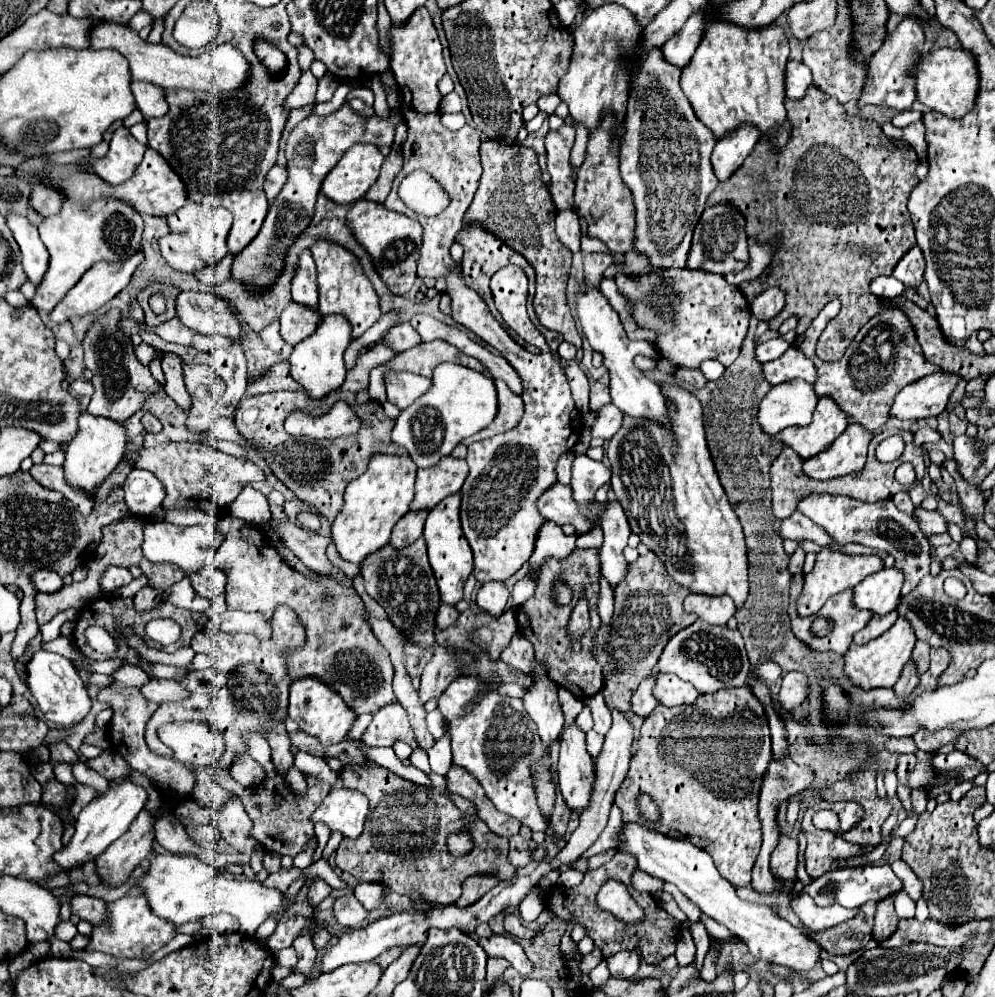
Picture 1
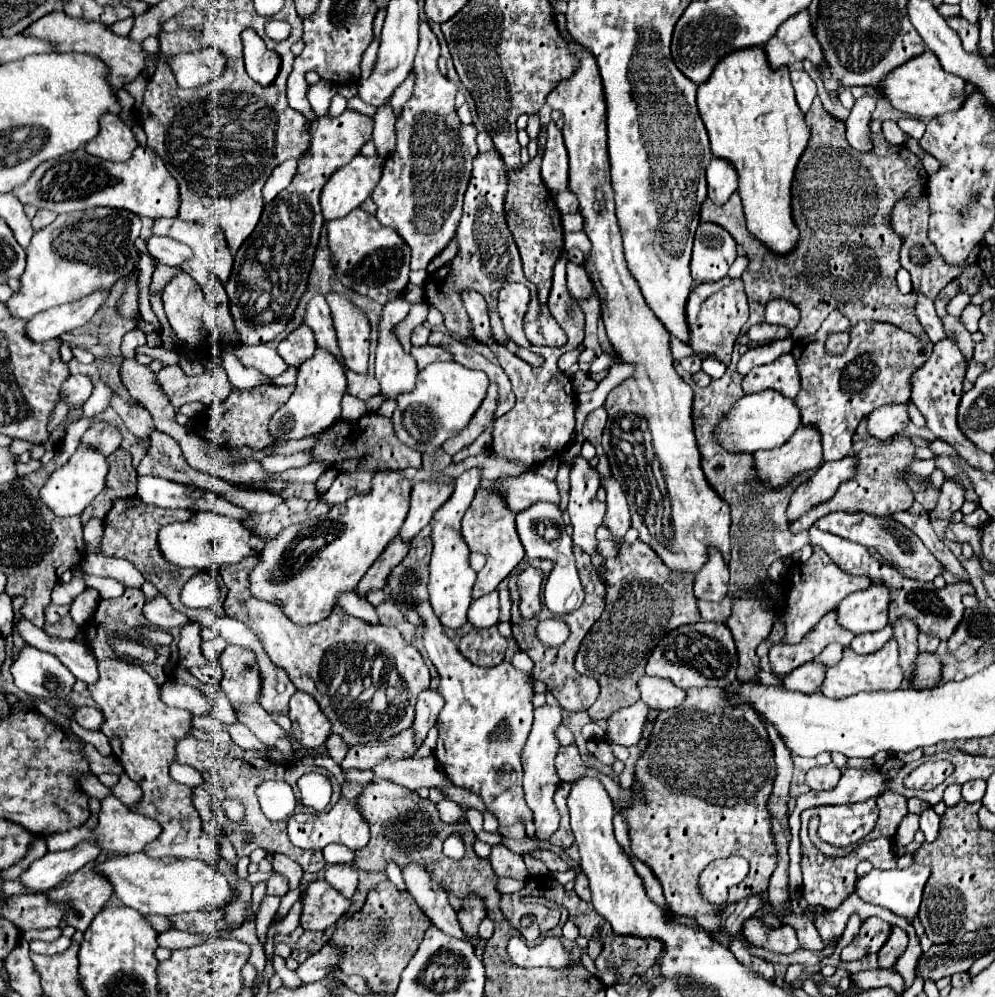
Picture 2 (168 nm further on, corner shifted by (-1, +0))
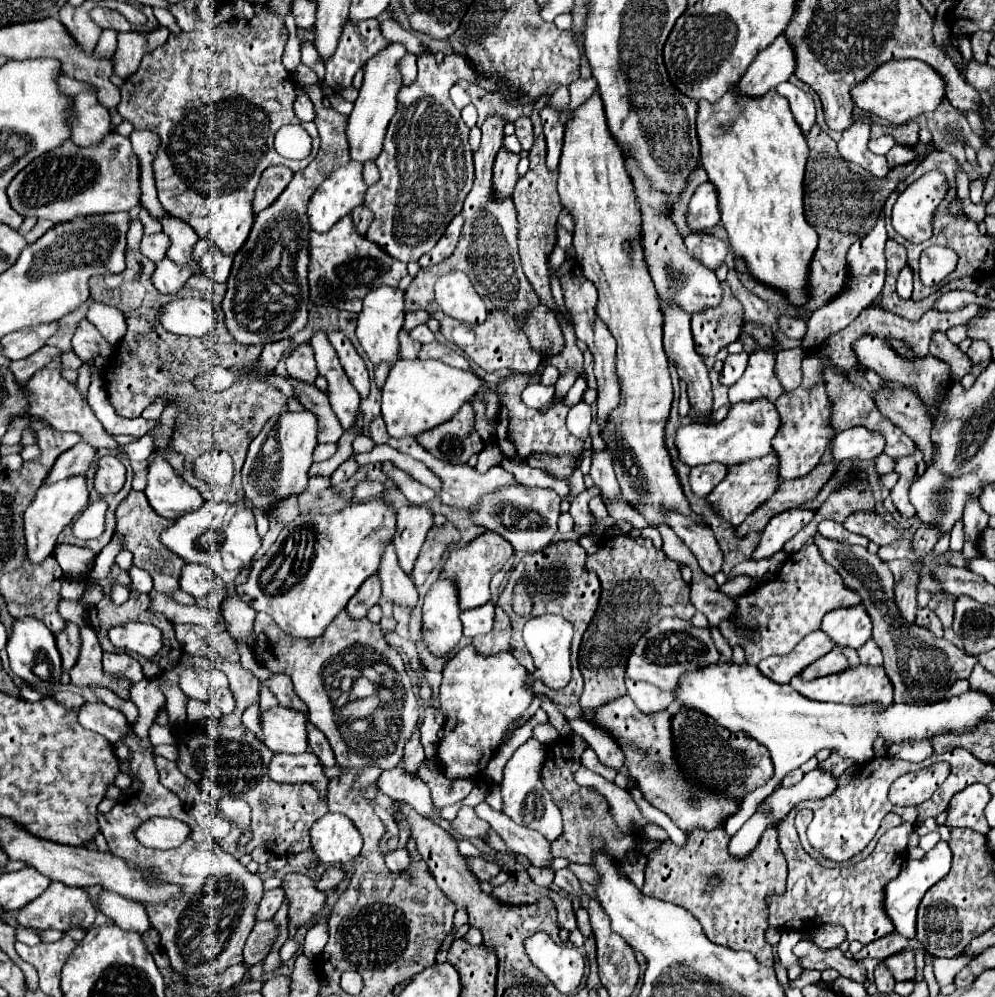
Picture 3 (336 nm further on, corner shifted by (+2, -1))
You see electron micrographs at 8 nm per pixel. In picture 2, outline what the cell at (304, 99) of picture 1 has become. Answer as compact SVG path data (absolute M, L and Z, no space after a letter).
M320 80L318 84L310 86L308 88L308 100L312 104L312 110L318 114L318 116L324 116L330 108L330 102L332 98L336 96L336 84L334 82L326 82L326 80Z

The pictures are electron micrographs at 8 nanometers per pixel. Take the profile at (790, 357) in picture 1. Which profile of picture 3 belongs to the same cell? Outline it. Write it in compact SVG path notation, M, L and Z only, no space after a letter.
M755 351L749 357L749 365L743 377L729 387L729 401L755 401L767 397L769 401L777 401L783 395L783 385L775 375L775 359L773 351Z

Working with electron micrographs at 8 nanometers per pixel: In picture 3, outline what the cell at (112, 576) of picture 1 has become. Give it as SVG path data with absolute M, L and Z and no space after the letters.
M131 567L129 569L129 577L131 577L131 587L139 593L149 593L153 589L153 583L151 583L151 577L143 571L143 569L137 569L137 567Z

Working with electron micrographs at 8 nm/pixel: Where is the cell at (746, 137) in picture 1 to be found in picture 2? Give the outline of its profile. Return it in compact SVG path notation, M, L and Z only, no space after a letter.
M714 158L708 168L706 168L706 182L708 182L708 198L720 206L726 204L726 200L732 196L732 192L736 190L736 172L734 168L722 160L722 158Z

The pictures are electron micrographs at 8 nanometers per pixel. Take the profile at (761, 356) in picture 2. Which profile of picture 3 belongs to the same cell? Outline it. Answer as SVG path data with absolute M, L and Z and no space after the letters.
M739 353L739 355L729 355L725 359L725 367L721 371L719 381L723 385L733 385L747 369L747 361L749 361L749 353Z

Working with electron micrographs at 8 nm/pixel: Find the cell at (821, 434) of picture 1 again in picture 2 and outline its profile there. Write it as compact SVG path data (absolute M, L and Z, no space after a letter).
M800 426L794 436L780 448L774 448L774 450L760 450L760 452L754 452L754 470L756 470L756 480L760 480L766 488L772 488L772 490L780 490L784 486L788 486L798 474L802 472L808 472L808 470L814 470L822 464L822 446L820 446L820 434L816 428L806 428L806 426Z

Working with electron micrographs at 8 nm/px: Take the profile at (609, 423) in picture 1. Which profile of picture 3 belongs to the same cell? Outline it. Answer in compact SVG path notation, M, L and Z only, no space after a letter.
M579 401L577 405L573 405L569 409L569 417L567 417L567 429L579 437L579 439L587 439L589 437L589 427L593 423L591 417L591 407L583 401Z

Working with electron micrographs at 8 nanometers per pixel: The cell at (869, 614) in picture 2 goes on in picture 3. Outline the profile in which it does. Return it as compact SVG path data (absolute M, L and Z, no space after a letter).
M861 603L829 611L821 623L821 629L835 641L835 645L847 645L853 649L871 639L871 627L869 613Z

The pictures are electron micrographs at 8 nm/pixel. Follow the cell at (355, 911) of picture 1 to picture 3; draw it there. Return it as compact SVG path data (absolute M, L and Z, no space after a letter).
M287 873L285 881L283 881L283 889L285 889L287 899L291 901L291 905L289 905L289 923L293 923L297 929L303 927L303 925L313 923L323 913L327 893L317 889L317 885L315 885L315 881L311 877L307 877L303 873Z

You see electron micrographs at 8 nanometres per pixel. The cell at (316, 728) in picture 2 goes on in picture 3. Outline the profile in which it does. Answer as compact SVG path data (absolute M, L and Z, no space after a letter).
M277 705L261 713L263 743L275 753L305 753L307 739L307 715L283 705Z

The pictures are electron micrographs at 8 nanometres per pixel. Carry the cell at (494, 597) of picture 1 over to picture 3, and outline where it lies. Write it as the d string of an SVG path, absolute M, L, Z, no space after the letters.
M485 603L485 605L475 607L475 609L461 611L463 635L475 637L475 635L489 633L491 627L493 627L493 615L495 615L495 607L491 603Z

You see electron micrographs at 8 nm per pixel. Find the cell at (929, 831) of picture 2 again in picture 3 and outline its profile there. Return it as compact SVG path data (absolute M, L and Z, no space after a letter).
M939 841L929 853L925 853L925 857L921 861L913 861L909 859L903 869L899 871L899 875L895 879L891 879L885 885L883 891L883 905L885 905L885 913L891 919L891 923L895 925L895 931L901 933L903 937L909 939L909 947L915 953L915 965L917 965L917 973L915 973L915 981L923 981L923 967L925 967L925 959L923 959L923 951L925 945L921 941L917 941L917 933L915 933L915 915L917 915L917 907L923 899L923 895L927 893L929 887L933 887L941 877L945 877L949 873L949 865L951 865L951 849L947 845L947 841Z

